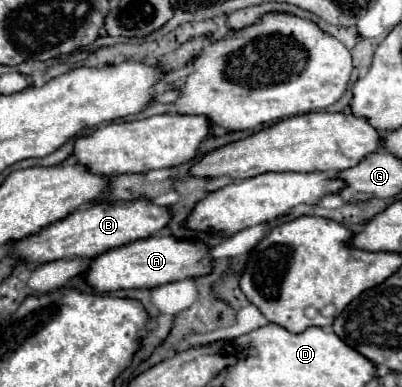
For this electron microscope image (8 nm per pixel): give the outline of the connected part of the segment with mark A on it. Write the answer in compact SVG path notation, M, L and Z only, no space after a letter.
M152 236L106 250L100 256L92 258L84 270L84 280L96 292L114 292L130 288L156 288L160 284L204 276L210 270L212 260L208 258L208 246L176 240L172 236Z

